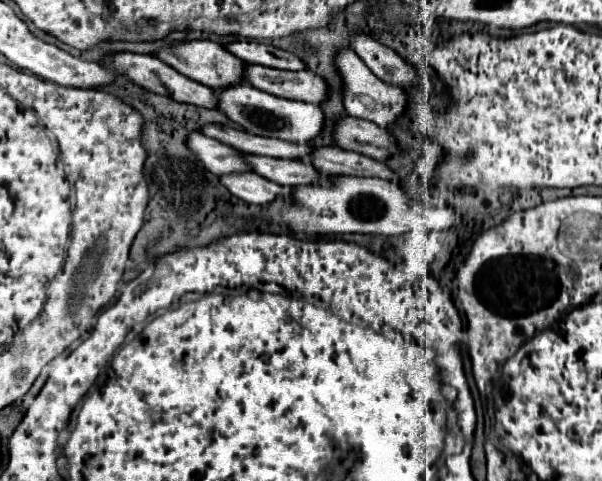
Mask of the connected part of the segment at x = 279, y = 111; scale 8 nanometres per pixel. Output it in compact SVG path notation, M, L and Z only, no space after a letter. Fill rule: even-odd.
M240 84L234 88L226 90L216 90L218 96L218 110L226 114L234 124L244 128L250 134L256 136L270 136L286 142L298 142L306 144L320 136L324 128L324 112L320 106L308 104L308 102L296 102L296 100L286 100L278 98L272 94L266 94L250 84Z

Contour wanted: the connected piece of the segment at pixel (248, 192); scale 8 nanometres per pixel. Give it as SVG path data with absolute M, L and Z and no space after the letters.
M254 172L248 174L228 174L220 176L220 182L238 198L242 198L248 204L268 204L274 200L274 196L282 196L286 192L284 186L274 184L272 180L266 180Z

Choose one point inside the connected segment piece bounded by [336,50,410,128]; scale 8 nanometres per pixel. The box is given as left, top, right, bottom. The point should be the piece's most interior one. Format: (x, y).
(366, 96)

